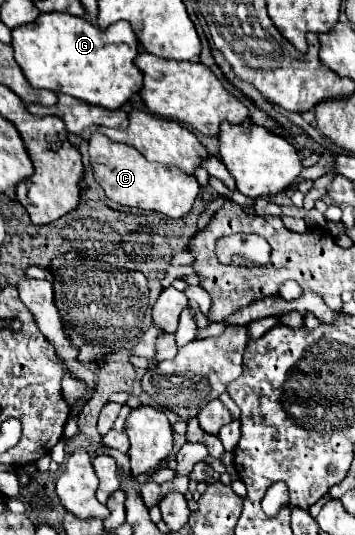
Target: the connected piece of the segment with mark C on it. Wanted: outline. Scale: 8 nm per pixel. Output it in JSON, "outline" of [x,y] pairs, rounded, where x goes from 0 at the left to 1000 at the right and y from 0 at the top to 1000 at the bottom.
{"outline":[[[265,245],[248,260],[254,267],[254,305],[265,312],[265,327],[276,342],[287,346],[293,361],[355,387],[389,387],[389,391],[423,391],[451,394],[485,409],[507,409],[530,402],[530,394],[546,383],[546,372],[563,361],[563,342],[546,327],[530,327],[507,316],[479,316],[451,305],[417,305],[411,293],[349,267],[321,267],[304,256]]]}

